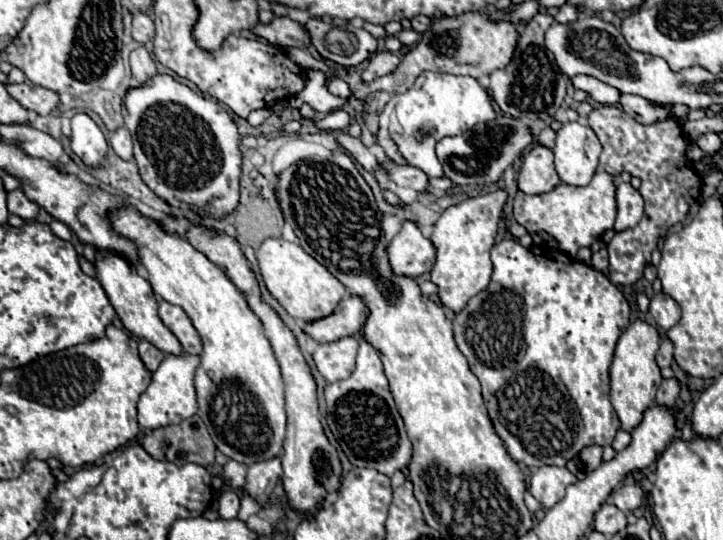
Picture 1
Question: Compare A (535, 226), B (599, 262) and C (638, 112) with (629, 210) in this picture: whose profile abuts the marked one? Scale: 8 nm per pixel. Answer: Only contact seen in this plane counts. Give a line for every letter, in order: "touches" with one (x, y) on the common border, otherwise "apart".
A: touches (616, 204)
B: apart
C: apart

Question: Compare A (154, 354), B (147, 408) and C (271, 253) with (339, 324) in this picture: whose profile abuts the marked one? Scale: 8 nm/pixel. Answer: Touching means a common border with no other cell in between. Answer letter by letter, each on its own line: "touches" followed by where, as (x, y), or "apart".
A: apart
B: apart
C: touches (326, 315)

